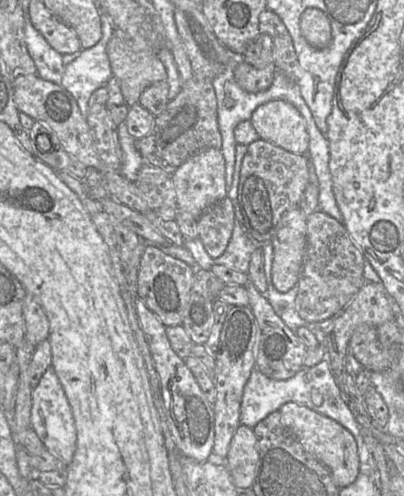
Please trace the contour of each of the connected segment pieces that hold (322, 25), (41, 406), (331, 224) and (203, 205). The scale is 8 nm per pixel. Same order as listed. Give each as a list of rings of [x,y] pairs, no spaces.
[[[307,8],[300,17],[300,30],[314,48],[326,48],[332,40],[331,23],[327,15],[317,8]]]
[[[48,368],[32,390],[31,428],[46,449],[67,466],[73,460],[77,445],[77,430],[71,406],[54,369]]]
[[[321,210],[307,217],[307,246],[303,267],[297,282],[295,310],[307,322],[321,322],[337,316],[368,282],[364,277],[365,258],[352,240],[342,222],[337,221]]]
[[[209,148],[188,158],[172,175],[180,211],[198,218],[209,206],[227,197],[226,164],[219,149]]]

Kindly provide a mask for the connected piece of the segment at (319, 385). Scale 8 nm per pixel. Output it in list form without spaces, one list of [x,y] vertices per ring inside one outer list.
[[[326,360],[312,367],[302,367],[299,372],[287,380],[269,378],[255,367],[243,390],[240,406],[241,424],[253,428],[258,422],[270,413],[278,411],[287,402],[294,402],[308,407],[335,420],[349,432],[353,432],[356,436],[359,435],[362,440],[365,439],[363,434],[366,434],[367,429],[357,422],[347,404],[342,400],[339,388]]]

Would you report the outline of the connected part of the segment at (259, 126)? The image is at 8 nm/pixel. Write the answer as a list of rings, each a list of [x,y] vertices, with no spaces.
[[[281,99],[268,101],[256,108],[250,122],[260,139],[298,155],[307,154],[309,134],[306,122],[291,103]]]

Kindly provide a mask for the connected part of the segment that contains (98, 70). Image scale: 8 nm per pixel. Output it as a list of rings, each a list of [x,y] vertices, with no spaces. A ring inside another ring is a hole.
[[[99,4],[96,7],[101,17],[102,38],[93,47],[81,49],[77,58],[65,65],[60,83],[75,98],[85,116],[92,93],[113,77],[106,46],[114,29],[110,16]]]

